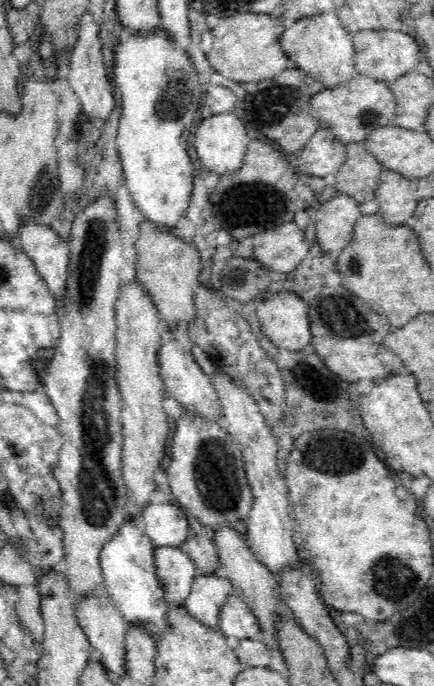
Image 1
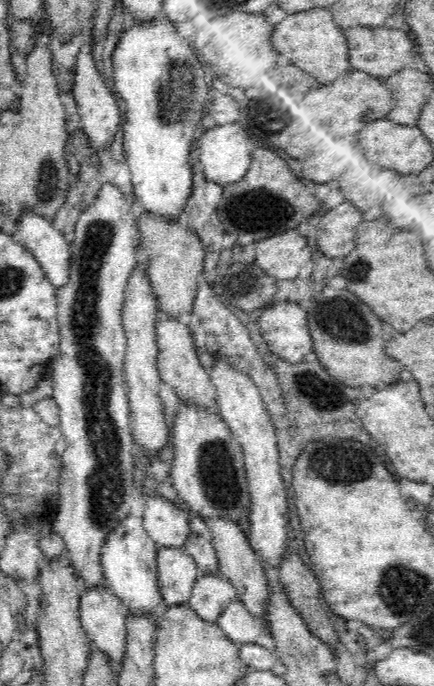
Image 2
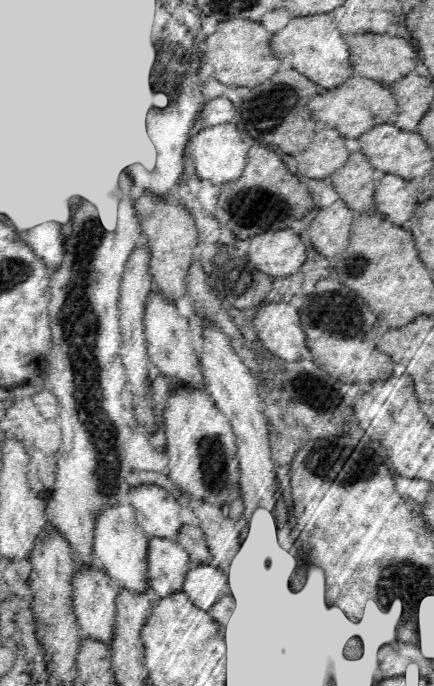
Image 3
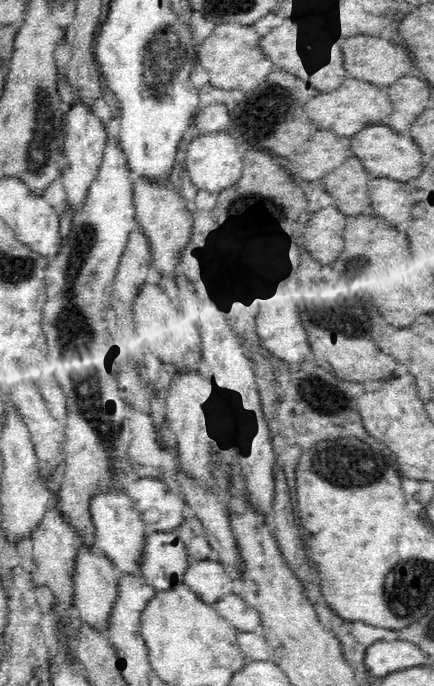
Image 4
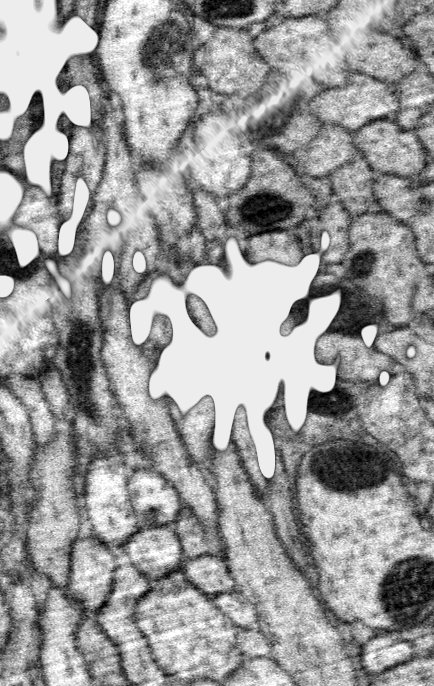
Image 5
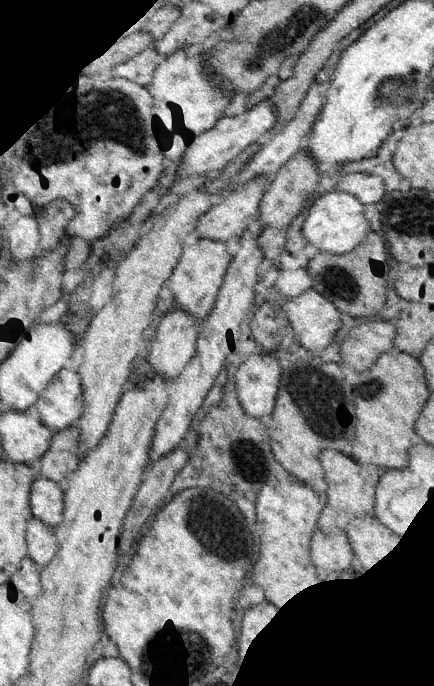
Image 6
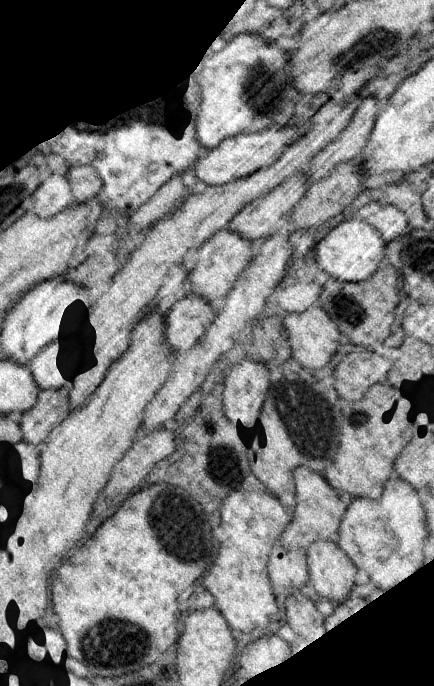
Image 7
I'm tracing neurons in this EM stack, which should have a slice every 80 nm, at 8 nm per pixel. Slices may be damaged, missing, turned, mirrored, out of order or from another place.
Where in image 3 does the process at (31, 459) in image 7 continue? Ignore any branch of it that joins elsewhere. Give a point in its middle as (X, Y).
(204, 586)

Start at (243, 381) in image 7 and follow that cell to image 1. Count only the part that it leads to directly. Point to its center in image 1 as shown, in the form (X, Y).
(285, 318)

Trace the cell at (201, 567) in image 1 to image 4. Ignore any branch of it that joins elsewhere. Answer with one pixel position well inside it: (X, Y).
(193, 535)

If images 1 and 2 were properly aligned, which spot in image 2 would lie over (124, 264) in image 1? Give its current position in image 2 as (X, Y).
(128, 269)

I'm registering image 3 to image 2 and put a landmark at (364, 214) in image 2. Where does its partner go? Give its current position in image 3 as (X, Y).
(359, 209)

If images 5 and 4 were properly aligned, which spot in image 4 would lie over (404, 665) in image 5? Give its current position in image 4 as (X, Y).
(404, 667)

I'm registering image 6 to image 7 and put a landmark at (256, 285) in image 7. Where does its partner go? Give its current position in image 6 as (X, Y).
(244, 278)

